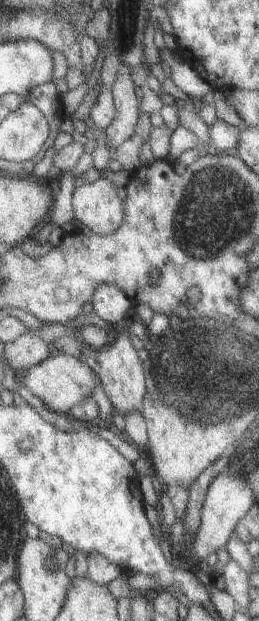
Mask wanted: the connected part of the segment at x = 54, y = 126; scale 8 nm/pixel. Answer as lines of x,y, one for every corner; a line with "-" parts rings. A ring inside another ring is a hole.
49,81
49,83
41,85
31,93
29,101
33,101
41,111
47,115
47,120
51,125
51,136
49,137
47,148
44,151
49,153
49,146
54,146
59,133
61,133
61,123
66,118
65,108
63,106
63,99
56,81

